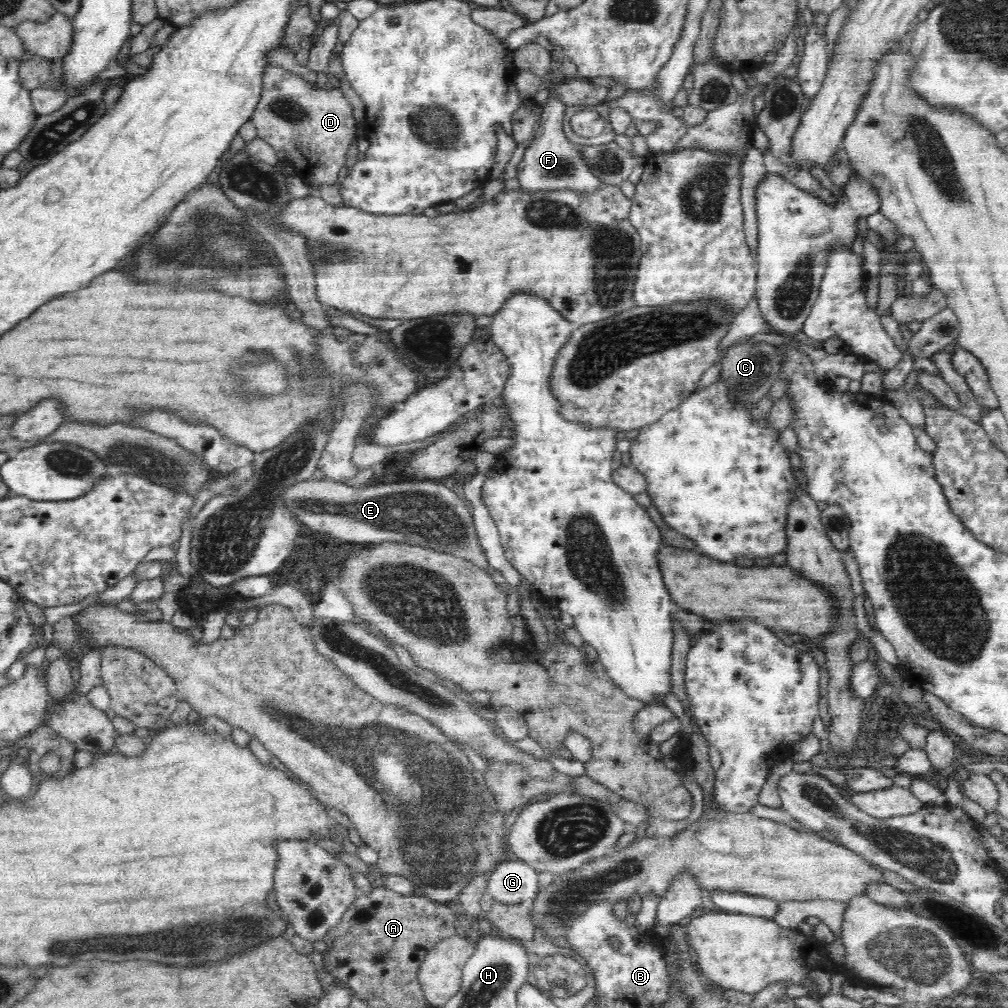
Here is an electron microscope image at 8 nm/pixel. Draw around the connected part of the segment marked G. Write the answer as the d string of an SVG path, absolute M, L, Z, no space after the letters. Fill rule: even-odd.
M509 857L489 874L487 892L502 904L523 904L537 896L541 876L523 860Z

